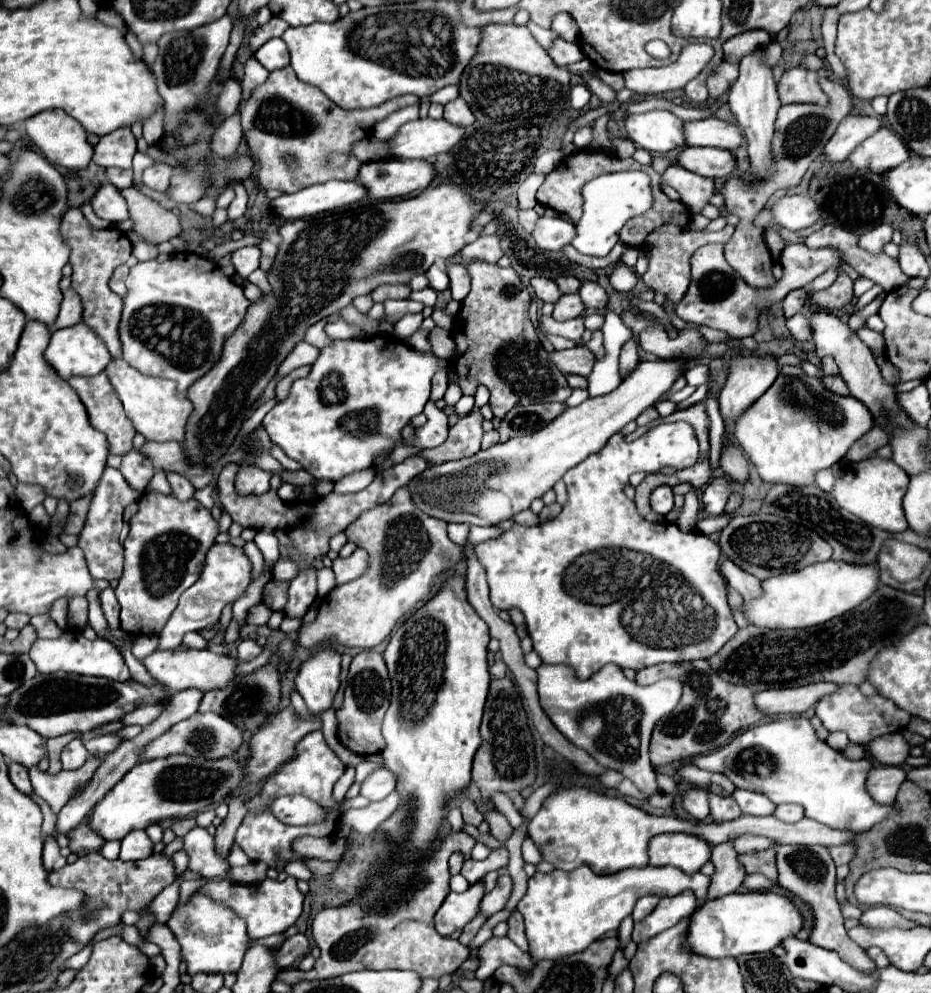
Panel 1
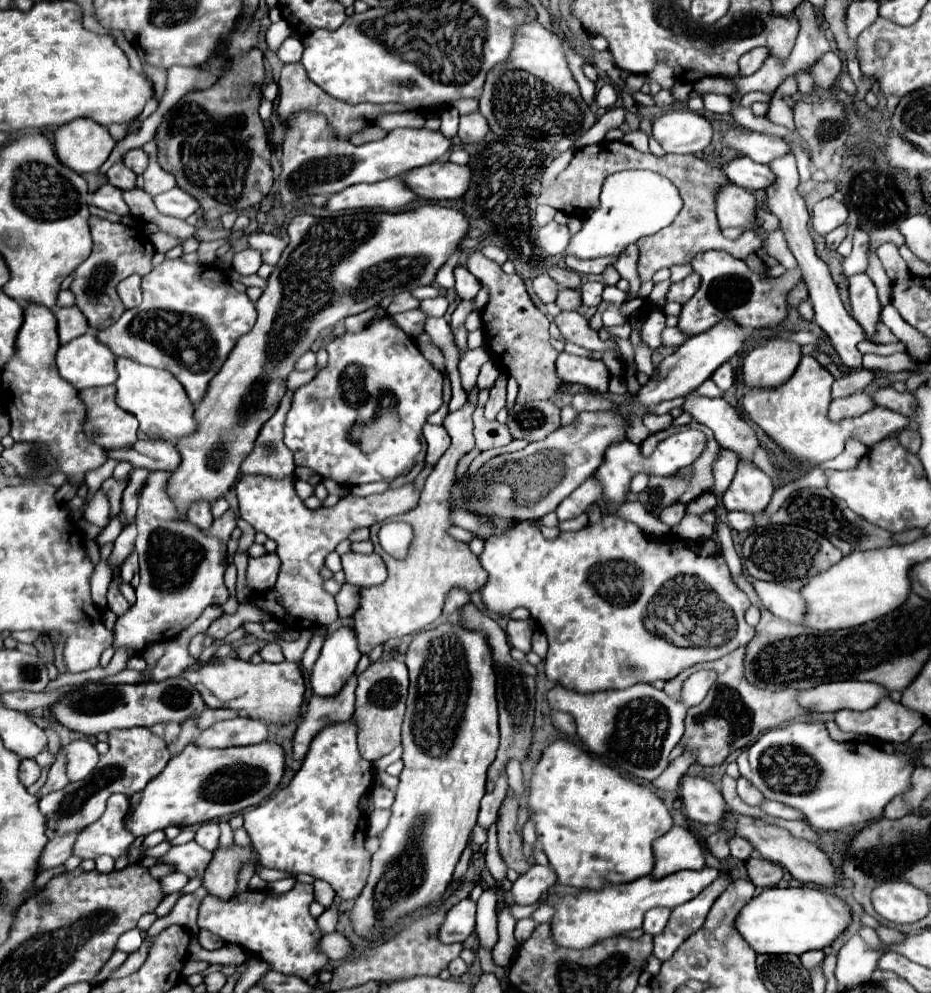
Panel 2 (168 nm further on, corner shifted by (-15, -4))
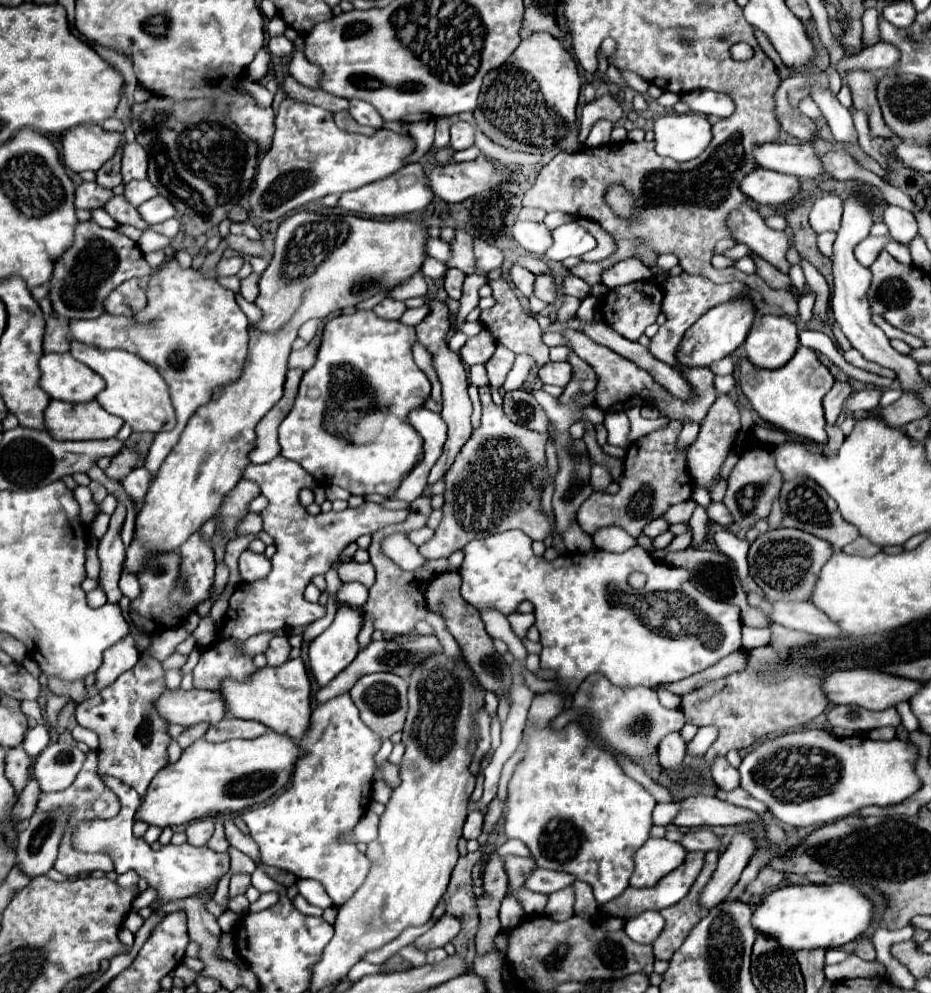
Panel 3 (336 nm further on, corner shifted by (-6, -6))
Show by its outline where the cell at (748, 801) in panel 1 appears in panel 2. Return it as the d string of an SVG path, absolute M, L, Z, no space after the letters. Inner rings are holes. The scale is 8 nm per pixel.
M743 775L737 777L737 793L739 797L749 803L749 805L759 805L759 801L763 801L765 797L759 793L759 789L755 789Z

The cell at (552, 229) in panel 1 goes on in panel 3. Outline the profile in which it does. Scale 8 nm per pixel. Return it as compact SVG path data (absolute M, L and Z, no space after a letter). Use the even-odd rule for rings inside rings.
M516 221L514 225L514 239L530 253L544 255L550 247L552 231L544 223L524 223Z

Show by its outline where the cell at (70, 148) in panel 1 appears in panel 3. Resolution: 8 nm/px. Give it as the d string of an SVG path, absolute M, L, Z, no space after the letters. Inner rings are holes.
M84 123L78 127L72 127L70 131L64 133L62 137L62 163L72 169L74 173L82 173L86 169L98 171L118 149L118 145L122 143L122 133L116 131L104 131L100 125L92 125L92 123Z

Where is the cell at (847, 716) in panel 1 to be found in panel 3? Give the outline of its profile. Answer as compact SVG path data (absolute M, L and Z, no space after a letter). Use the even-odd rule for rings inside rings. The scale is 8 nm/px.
M836 705L828 713L828 723L832 727L868 733L880 727L898 727L900 715L896 713L894 707L884 709L884 711L868 711L868 709L852 707L852 705Z

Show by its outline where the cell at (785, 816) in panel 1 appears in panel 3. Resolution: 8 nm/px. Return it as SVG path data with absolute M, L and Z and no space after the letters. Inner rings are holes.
M718 789L716 797L718 797L718 799L722 799L722 801L728 801L728 803L732 803L732 805L746 807L746 809L750 809L750 811L758 813L758 815L764 815L764 813L768 811L768 807L766 807L762 801L754 799L754 797L752 797L750 793L746 793L744 789L736 789L736 791L730 791L730 793L724 793L722 789Z

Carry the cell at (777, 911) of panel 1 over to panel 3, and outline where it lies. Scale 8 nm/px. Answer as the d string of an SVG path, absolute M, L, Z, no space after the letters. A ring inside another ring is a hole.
M844 883L834 885L788 885L768 893L756 905L752 925L760 935L770 935L778 945L790 951L802 949L832 949L860 937L872 917L870 901L854 887Z

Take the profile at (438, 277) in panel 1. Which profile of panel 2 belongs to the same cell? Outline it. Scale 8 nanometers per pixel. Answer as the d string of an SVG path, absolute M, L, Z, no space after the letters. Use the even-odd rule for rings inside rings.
M451 261L445 263L445 265L439 269L439 273L437 273L437 277L435 277L435 281L439 283L439 287L443 287L443 289L453 289L453 287L455 287L453 269L455 269L455 265L453 265Z

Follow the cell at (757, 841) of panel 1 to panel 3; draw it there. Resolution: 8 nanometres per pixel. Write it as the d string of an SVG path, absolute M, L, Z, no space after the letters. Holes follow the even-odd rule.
M694 829L690 833L686 831L680 843L688 851L720 851L720 839L708 829Z

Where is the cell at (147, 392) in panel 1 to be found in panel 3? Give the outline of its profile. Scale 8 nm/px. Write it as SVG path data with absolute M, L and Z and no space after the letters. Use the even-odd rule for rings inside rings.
M72 341L70 353L86 363L90 369L94 369L98 375L104 377L106 389L96 395L96 401L112 415L122 417L134 431L172 431L176 427L176 411L170 403L170 389L166 387L166 381L158 373L156 367L150 367L150 363L142 361L138 355L112 349L112 351L98 351L92 345L84 345L80 341Z

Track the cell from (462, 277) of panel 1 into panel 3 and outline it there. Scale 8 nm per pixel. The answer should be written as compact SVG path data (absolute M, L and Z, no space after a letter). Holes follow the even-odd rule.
M448 269L446 277L444 277L444 289L448 293L448 297L452 299L460 299L462 295L462 283L464 283L464 273L458 269Z

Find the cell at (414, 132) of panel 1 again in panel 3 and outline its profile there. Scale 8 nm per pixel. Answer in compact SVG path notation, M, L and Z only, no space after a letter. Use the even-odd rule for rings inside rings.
M284 97L280 103L280 109L278 109L278 115L276 115L276 133L274 133L272 147L264 155L262 165L258 165L256 187L248 195L250 213L264 221L276 221L276 219L284 217L286 213L290 213L292 209L302 207L310 201L322 199L324 195L330 195L330 193L340 195L340 193L364 187L368 183L374 183L378 179L384 179L388 175L394 175L396 171L400 171L404 167L404 163L412 155L414 147L416 145L410 135L394 133L388 129L378 129L372 137L340 131L334 123L334 117L330 111Z

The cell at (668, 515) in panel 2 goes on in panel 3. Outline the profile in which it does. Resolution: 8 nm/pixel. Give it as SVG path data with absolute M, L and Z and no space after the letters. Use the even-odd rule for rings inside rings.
M658 517L658 519L652 519L652 521L644 527L644 535L650 537L650 539L654 539L654 537L658 537L660 533L664 533L668 527L670 527L670 525L666 523L666 519L664 519L664 517Z

